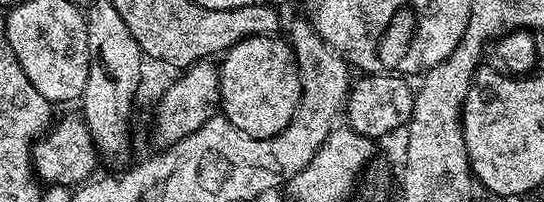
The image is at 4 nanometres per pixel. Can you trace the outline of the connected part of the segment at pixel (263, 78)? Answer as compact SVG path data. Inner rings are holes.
M254 36L236 42L219 63L219 106L235 128L255 138L276 138L292 124L301 102L294 50L281 36Z

